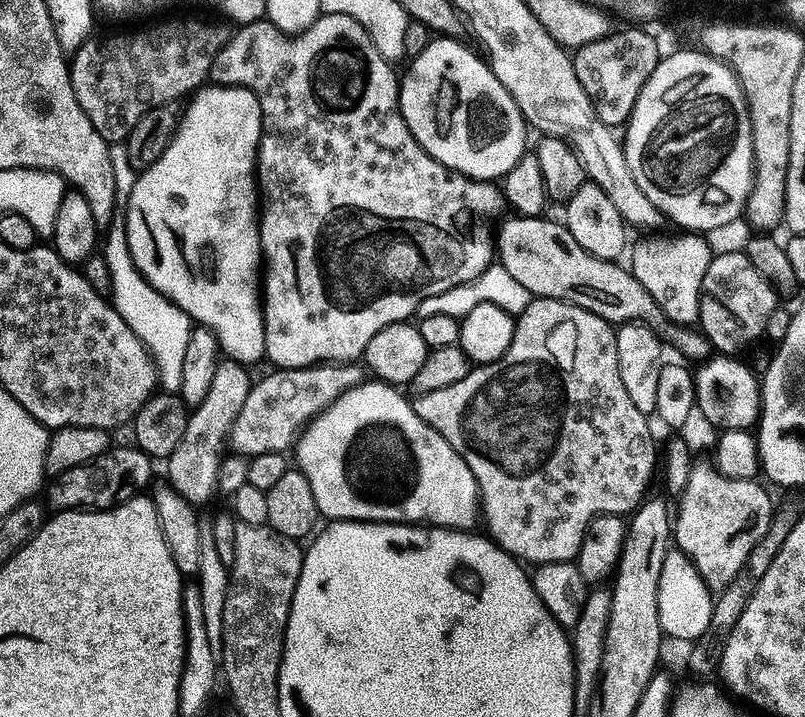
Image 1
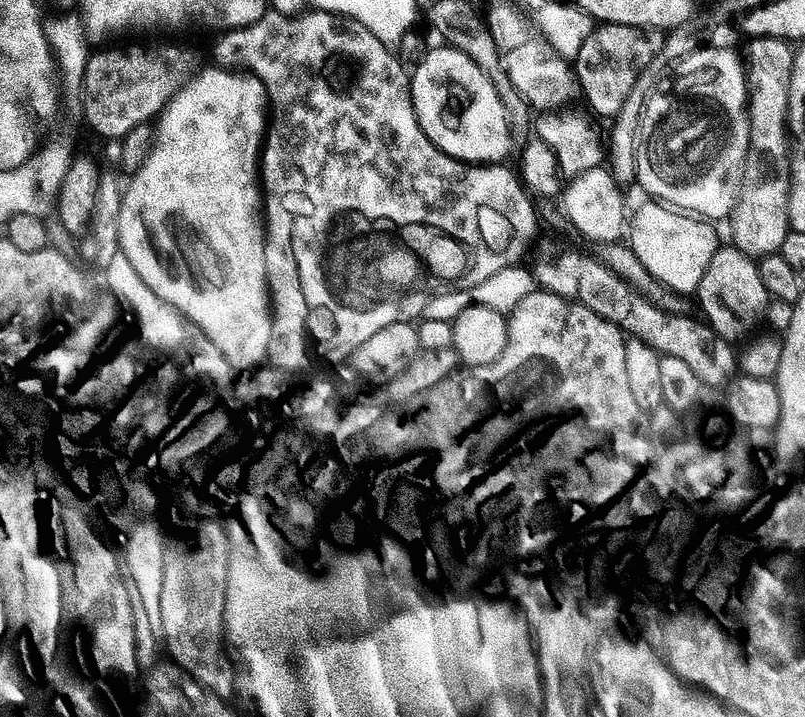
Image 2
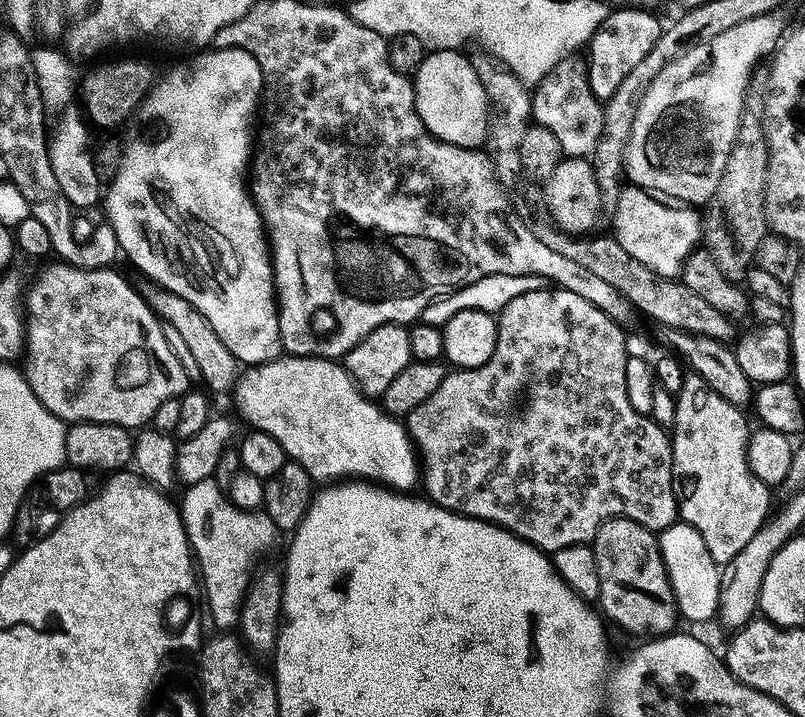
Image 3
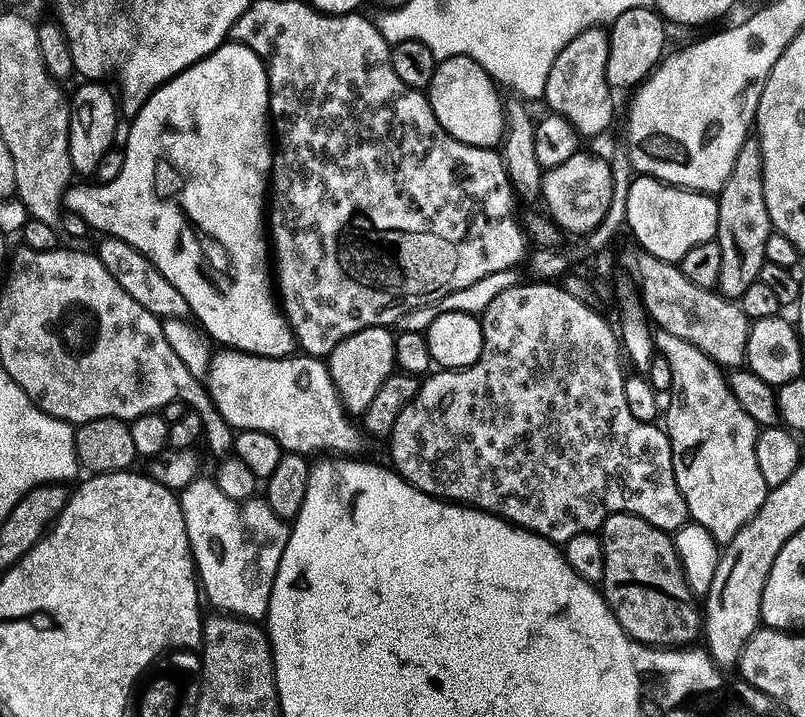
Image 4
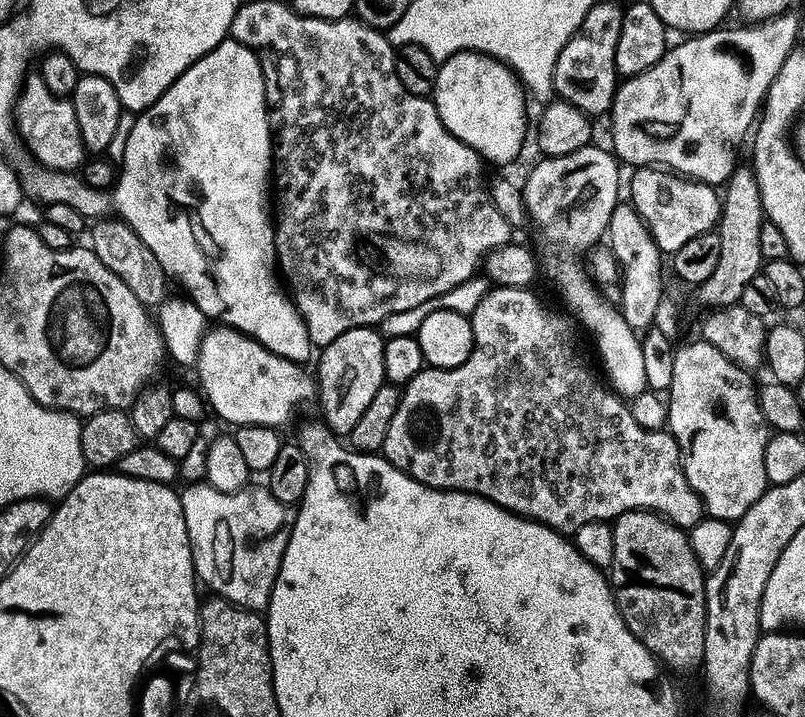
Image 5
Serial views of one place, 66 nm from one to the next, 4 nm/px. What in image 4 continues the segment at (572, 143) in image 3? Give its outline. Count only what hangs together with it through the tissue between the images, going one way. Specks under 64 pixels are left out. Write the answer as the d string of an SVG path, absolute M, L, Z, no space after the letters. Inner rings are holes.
M601 27L591 28L584 31L555 59L554 66L551 67L550 78L547 79L547 94L545 96L545 105L548 104L548 110L553 114L566 118L579 135L588 140L602 135L612 124L614 120L614 92L608 82L609 68L609 46L610 34Z

